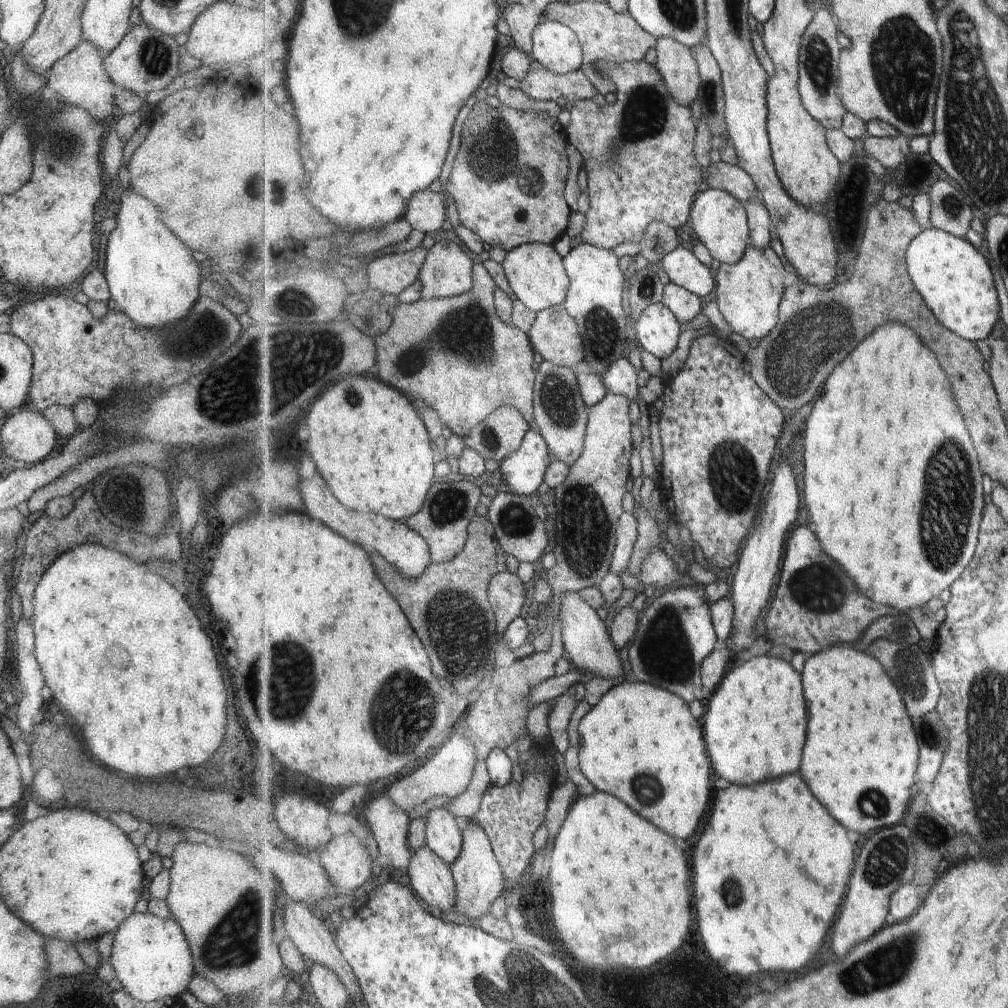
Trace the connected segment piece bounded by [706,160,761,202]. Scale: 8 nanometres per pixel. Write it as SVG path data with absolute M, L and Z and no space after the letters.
M721 160L712 163L708 168L708 179L706 182L712 189L721 189L731 193L745 202L749 199L760 198L760 190L752 179L750 173L739 165L732 165Z

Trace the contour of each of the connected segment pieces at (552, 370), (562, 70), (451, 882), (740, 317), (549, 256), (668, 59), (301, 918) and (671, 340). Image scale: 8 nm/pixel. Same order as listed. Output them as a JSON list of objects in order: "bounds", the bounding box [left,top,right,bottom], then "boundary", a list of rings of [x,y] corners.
[{"bounds":[534,360,589,467],"boundary":[[[545,360],[537,366],[534,384],[534,418],[537,430],[547,441],[553,457],[572,467],[585,448],[589,407],[582,397],[578,376],[569,367],[560,367]]]},{"bounds":[532,20,584,75],"boundary":[[[547,20],[539,23],[533,38],[532,56],[540,66],[560,75],[582,68],[584,52],[574,29]]]},{"bounds":[408,847,457,913],"boundary":[[[431,847],[413,853],[408,868],[410,884],[418,896],[436,913],[451,912],[457,900],[457,885],[449,866]]]},{"bounds":[717,244,791,341],"boundary":[[[751,244],[747,247],[746,254],[734,265],[722,263],[717,274],[717,305],[731,330],[747,340],[755,338],[760,341],[765,338],[774,328],[780,319],[780,306],[786,288],[789,286],[791,279],[783,262],[779,260],[777,252],[772,247],[759,248]]]},{"bounds":[502,244,570,313],"boundary":[[[522,244],[506,253],[502,265],[518,300],[532,311],[537,313],[553,305],[563,305],[566,302],[570,290],[570,276],[567,274],[564,258],[553,245]]]},{"bounds":[656,37,702,104],"boundary":[[[671,37],[658,39],[656,67],[666,80],[671,94],[682,104],[697,100],[702,88],[698,60],[694,51]]]},{"bounds":[284,900,362,997],"boundary":[[[290,900],[284,912],[285,928],[288,936],[297,945],[297,948],[309,959],[310,964],[319,963],[324,967],[330,968],[341,979],[347,987],[351,997],[354,994],[362,994],[359,979],[347,959],[343,956],[336,943],[336,938],[329,932],[327,926],[319,918],[313,916],[309,906],[301,901]]]},{"bounds":[635,302,682,360],"boundary":[[[663,302],[651,304],[644,310],[635,331],[640,348],[661,360],[675,352],[682,335],[680,320]]]}]

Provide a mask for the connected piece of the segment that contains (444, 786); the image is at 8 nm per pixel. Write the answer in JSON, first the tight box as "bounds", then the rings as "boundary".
{"bounds":[387,733,477,814],"boundary":[[[455,733],[455,736],[452,736],[429,762],[396,778],[387,789],[388,795],[407,814],[420,804],[437,797],[456,799],[471,784],[477,761],[474,746],[463,733]]]}

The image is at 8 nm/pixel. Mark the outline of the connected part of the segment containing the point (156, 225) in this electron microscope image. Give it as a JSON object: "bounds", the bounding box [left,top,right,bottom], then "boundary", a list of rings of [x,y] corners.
{"bounds":[103,188,201,329],"boundary":[[[131,188],[121,194],[119,212],[114,217],[117,220],[116,226],[107,235],[103,270],[115,308],[127,315],[136,327],[144,329],[162,327],[167,323],[177,324],[198,299],[197,286],[201,281],[199,264],[191,257],[191,250],[164,225],[160,219],[160,210],[155,206],[156,204],[151,204],[143,196],[131,192]]]}

